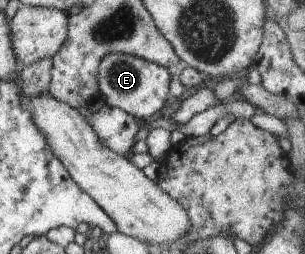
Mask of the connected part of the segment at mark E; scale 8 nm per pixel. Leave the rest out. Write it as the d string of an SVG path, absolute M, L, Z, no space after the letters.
M107 53L97 65L98 97L102 98L106 105L122 109L138 122L145 121L167 101L170 77L166 67L131 54Z

